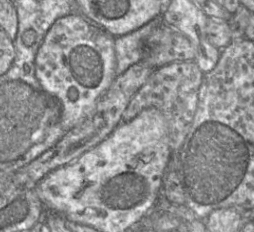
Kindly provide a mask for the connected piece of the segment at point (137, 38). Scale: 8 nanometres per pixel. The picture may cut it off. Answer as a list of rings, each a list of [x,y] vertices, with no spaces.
[[[162,16],[155,17],[142,27],[115,38],[116,75],[142,60],[146,38],[162,23]]]

